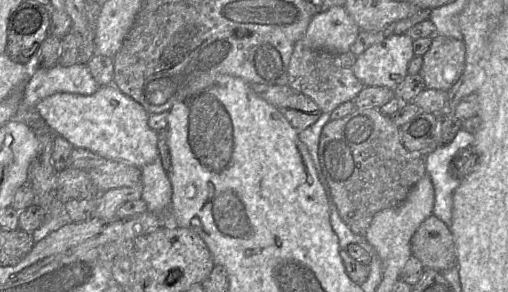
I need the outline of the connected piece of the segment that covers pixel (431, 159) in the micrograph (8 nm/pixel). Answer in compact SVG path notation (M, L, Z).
M461 128L448 144L439 145L425 156L426 172L434 186L433 214L447 226L452 223L453 194L461 180L452 175L451 162L459 150L472 146L474 135Z

